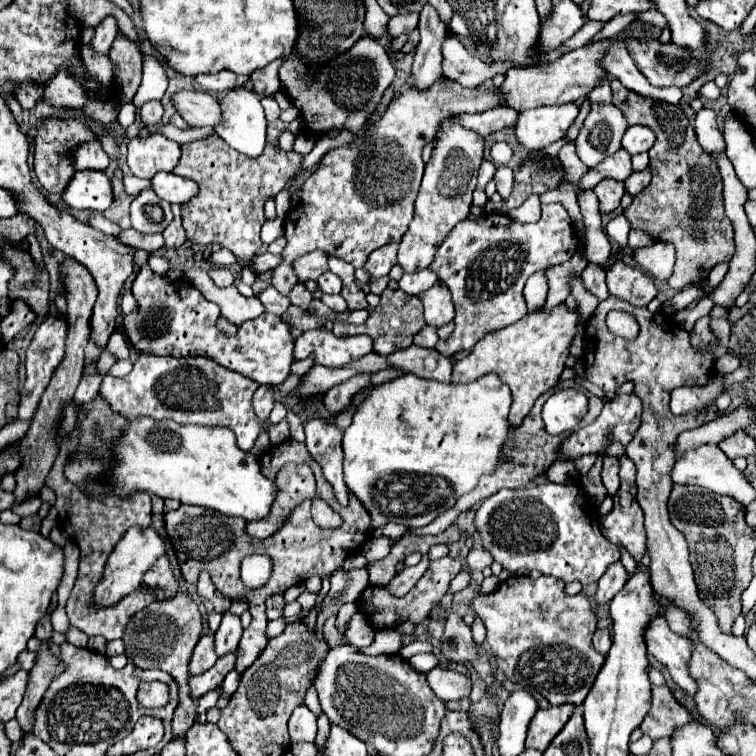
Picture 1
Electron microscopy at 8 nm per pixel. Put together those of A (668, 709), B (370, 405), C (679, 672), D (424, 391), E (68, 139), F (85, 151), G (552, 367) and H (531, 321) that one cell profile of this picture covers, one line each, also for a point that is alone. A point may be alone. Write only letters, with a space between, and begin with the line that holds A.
A
B D
C
E
F
G H

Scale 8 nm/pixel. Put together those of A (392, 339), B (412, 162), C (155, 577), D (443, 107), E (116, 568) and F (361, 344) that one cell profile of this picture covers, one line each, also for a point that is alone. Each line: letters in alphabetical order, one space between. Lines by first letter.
A
B D
C
E
F

